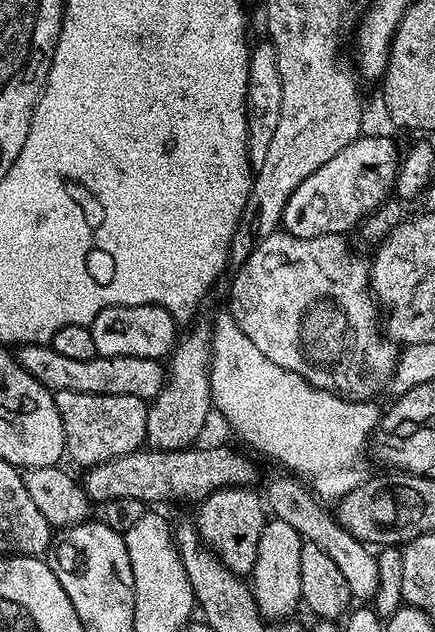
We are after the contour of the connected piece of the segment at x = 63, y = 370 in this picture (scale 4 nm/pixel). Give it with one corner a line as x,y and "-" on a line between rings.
29,343
17,351
19,365
29,372
38,383
54,393
93,393
94,395
116,395
117,397
137,397
152,401
159,395
165,383
165,371
158,359
145,357
105,357
100,355
89,361
76,361
74,357
61,357
49,345

